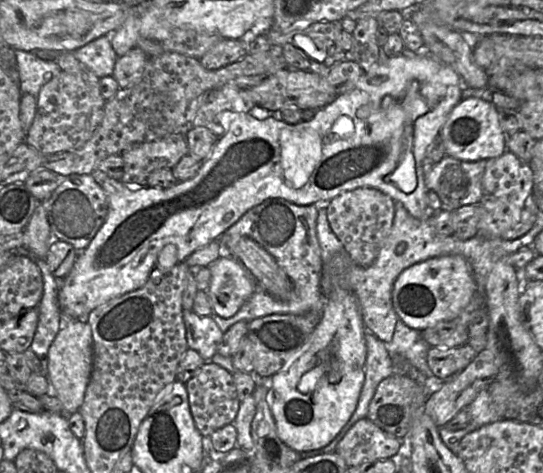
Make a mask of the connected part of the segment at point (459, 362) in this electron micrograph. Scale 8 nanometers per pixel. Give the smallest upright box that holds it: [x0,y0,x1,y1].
[427,345,478,380]

